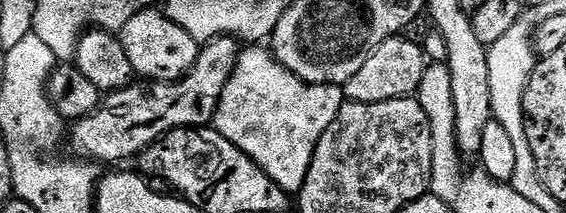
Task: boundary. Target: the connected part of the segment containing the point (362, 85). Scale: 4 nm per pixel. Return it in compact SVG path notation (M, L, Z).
M403 36L388 38L369 54L363 68L359 68L342 89L340 86L312 86L283 68L268 49L261 49L265 48L245 48L238 53L212 125L291 196L303 188L319 136L331 128L331 120L339 116L339 108L347 99L378 102L416 95L427 65L425 51L418 43L409 42Z

